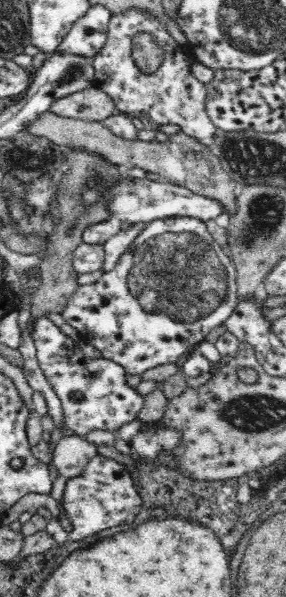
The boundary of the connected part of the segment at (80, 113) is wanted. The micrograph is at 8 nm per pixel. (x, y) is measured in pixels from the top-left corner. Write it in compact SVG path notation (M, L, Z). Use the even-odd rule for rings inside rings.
M94 85L56 99L49 111L70 119L103 121L118 113L112 98Z

